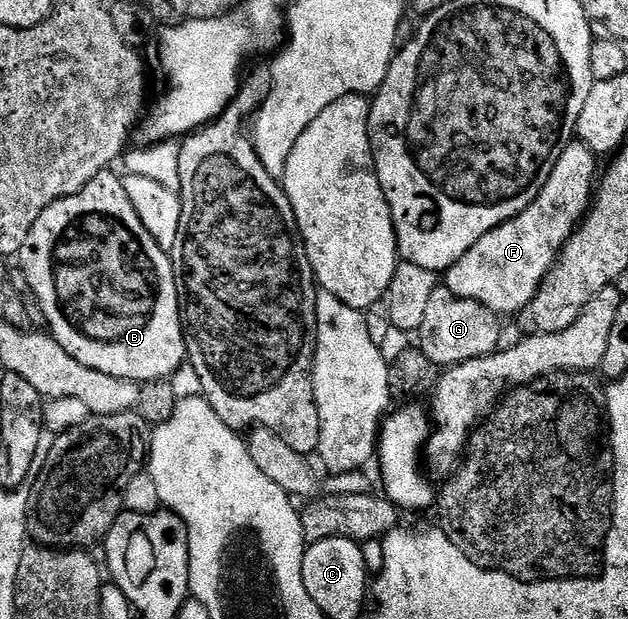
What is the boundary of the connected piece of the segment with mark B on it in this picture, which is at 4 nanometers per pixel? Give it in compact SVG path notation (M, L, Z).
M105 172L94 176L94 180L90 180L90 184L74 196L66 196L62 200L50 204L50 208L46 208L46 212L42 212L42 216L38 216L38 220L34 220L34 228L30 228L30 236L26 236L26 244L22 244L20 249L18 255L19 265L24 270L31 288L34 288L42 312L45 313L47 329L52 337L56 339L56 342L62 344L62 348L66 348L66 352L70 352L70 356L74 356L74 360L86 364L86 368L106 372L106 376L118 376L141 384L160 379L168 380L173 377L171 374L180 365L183 367L186 362L182 307L178 300L178 288L176 287L172 259L169 251L158 246L154 237L150 236L145 225L139 220L138 213L134 210L134 204L126 196L121 175L112 173Z

